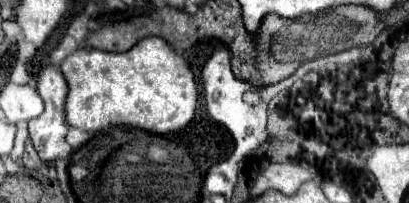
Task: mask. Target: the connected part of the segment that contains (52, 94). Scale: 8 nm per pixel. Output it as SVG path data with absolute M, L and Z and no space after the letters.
M43 67L37 79L37 89L39 95L45 103L45 111L41 117L35 117L29 121L29 139L39 155L41 161L51 163L57 159L67 159L71 155L71 147L65 141L65 133L67 133L67 123L65 123L65 97L67 97L67 81L63 77L63 73L57 67Z

